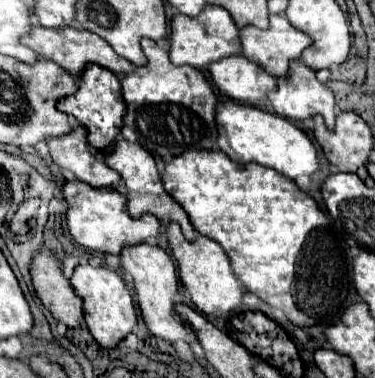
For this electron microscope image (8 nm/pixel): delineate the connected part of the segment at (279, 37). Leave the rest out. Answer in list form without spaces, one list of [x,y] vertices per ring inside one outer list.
[[[271,16],[269,18],[269,30],[259,30],[259,28],[241,28],[241,46],[243,46],[243,56],[249,58],[251,62],[257,62],[263,70],[267,70],[273,78],[281,78],[289,72],[289,62],[299,60],[301,52],[313,42],[307,34],[301,30],[293,28],[287,18],[283,16]]]

